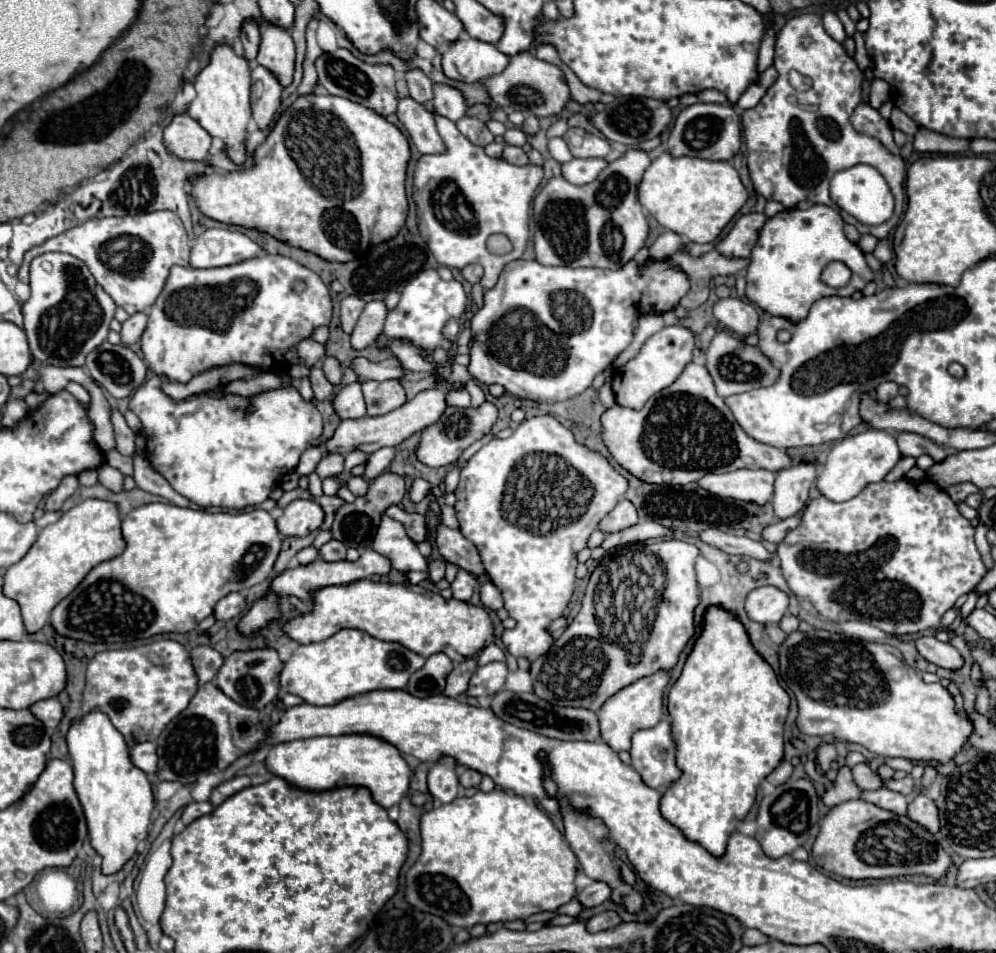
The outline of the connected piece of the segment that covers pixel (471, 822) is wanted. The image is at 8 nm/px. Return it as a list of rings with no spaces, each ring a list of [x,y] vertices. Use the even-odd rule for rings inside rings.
[[[504,789],[490,793],[478,791],[474,797],[456,797],[448,805],[438,805],[422,815],[422,859],[406,873],[406,901],[418,911],[426,911],[446,919],[456,927],[472,927],[478,923],[504,923],[526,919],[540,911],[556,911],[570,903],[576,895],[574,879],[578,875],[578,859],[556,829],[552,819],[534,803]]]

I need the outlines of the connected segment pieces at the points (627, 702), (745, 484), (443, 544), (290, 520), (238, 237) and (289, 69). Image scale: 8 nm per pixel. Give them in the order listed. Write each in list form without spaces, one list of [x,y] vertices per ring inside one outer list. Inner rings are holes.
[[[658,671],[654,675],[642,677],[636,683],[624,687],[616,695],[612,695],[600,709],[598,709],[598,721],[602,731],[602,741],[614,749],[616,753],[630,749],[630,739],[634,731],[654,727],[662,719],[662,705],[664,705],[664,689],[668,685],[668,671]]]
[[[738,469],[732,473],[710,473],[698,483],[706,491],[724,499],[742,499],[746,503],[766,505],[774,495],[776,473],[766,469]]]
[[[444,525],[438,527],[438,549],[442,557],[454,565],[458,565],[464,571],[470,571],[474,575],[486,575],[486,569],[482,567],[482,559],[478,549],[458,531],[448,529]]]
[[[304,499],[286,505],[282,515],[276,519],[276,527],[284,537],[308,535],[314,529],[318,529],[322,521],[324,521],[322,507],[312,499]]]
[[[206,229],[200,237],[196,237],[190,265],[196,269],[206,267],[224,267],[234,265],[246,259],[260,255],[260,245],[250,241],[240,231],[228,229]]]
[[[262,23],[260,37],[262,39],[260,39],[260,51],[256,63],[266,67],[268,71],[274,71],[282,87],[288,87],[292,83],[294,57],[296,57],[290,31],[274,27],[270,23]]]

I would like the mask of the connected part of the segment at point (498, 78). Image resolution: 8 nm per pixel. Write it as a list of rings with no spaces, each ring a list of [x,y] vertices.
[[[528,51],[514,55],[502,73],[488,77],[484,83],[488,87],[490,97],[500,107],[508,107],[512,111],[530,111],[536,117],[560,115],[566,109],[566,103],[572,99],[562,69],[552,63],[536,59]]]

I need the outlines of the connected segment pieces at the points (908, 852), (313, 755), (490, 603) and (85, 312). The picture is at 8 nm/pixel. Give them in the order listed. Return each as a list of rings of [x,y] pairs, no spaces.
[[[864,799],[846,801],[828,811],[814,841],[812,855],[822,869],[852,881],[902,875],[928,875],[938,881],[946,877],[952,865],[952,857],[940,851],[930,831],[914,823],[908,815],[894,815]]]
[[[336,735],[336,737],[310,737],[310,739],[296,739],[290,743],[280,743],[270,747],[266,757],[266,767],[278,777],[284,777],[290,785],[298,789],[308,791],[324,791],[344,785],[356,785],[356,787],[368,787],[372,791],[372,797],[376,803],[382,803],[384,809],[390,809],[392,805],[398,805],[410,789],[410,779],[414,771],[410,769],[408,761],[400,755],[398,747],[392,743],[382,743],[382,739],[370,739],[370,735]]]
[[[484,583],[480,587],[480,599],[482,599],[482,605],[488,607],[488,609],[500,609],[504,605],[504,599],[502,599],[502,591],[498,587],[494,587],[494,583]]]
[[[44,253],[36,257],[30,265],[30,289],[32,295],[22,305],[22,315],[24,315],[24,331],[28,335],[32,357],[36,361],[56,367],[82,367],[86,355],[94,351],[94,347],[104,343],[108,337],[110,321],[114,319],[114,309],[116,309],[110,295],[106,295],[104,289],[96,283],[88,267],[80,259],[68,253]]]

